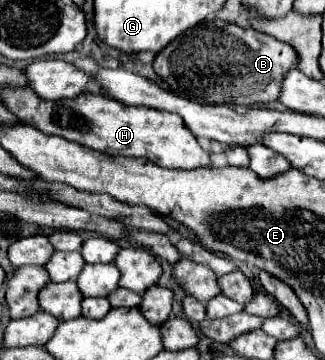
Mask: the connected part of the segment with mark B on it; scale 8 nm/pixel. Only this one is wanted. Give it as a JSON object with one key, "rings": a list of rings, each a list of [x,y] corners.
{"rings":[[[206,18],[160,50],[152,66],[172,92],[182,98],[204,104],[250,106],[278,98],[280,78],[296,66],[296,52],[286,42],[268,34],[218,18]]]}

